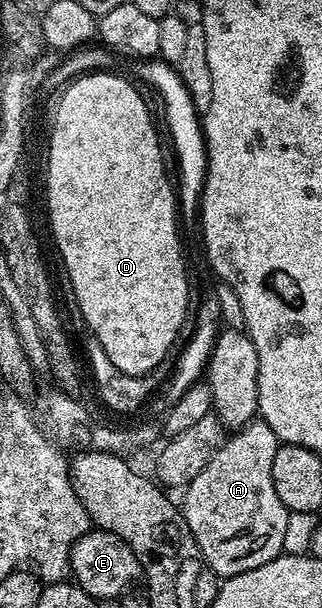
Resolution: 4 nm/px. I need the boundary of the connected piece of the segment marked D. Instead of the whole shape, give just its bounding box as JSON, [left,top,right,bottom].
[45,71,189,376]

